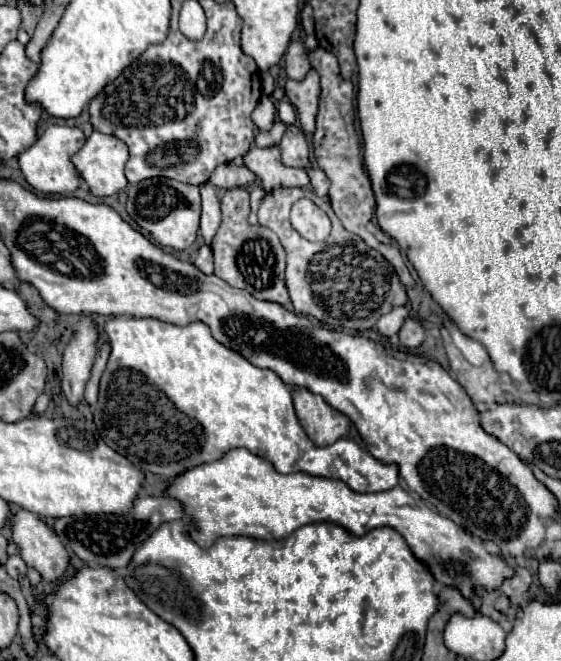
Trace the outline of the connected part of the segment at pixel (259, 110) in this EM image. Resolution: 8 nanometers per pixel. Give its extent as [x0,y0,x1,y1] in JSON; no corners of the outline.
[251,94,277,130]

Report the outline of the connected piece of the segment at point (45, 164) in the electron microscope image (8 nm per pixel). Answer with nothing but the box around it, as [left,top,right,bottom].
[19,126,85,194]

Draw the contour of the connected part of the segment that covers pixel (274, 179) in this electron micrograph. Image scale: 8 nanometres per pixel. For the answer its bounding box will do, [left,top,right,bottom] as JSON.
[243,148,309,192]

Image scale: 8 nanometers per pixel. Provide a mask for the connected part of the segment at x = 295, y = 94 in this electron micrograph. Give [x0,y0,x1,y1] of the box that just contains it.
[285,70,319,134]

